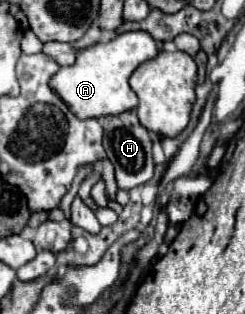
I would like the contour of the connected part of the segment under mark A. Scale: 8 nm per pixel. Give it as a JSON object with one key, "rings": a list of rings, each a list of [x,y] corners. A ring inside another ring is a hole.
{"rings":[[[127,31],[117,35],[107,43],[97,43],[81,49],[75,65],[61,67],[51,79],[51,89],[69,105],[71,113],[79,119],[119,115],[123,111],[133,111],[137,107],[137,95],[129,87],[129,77],[133,71],[159,55],[157,41],[147,31]]]}

